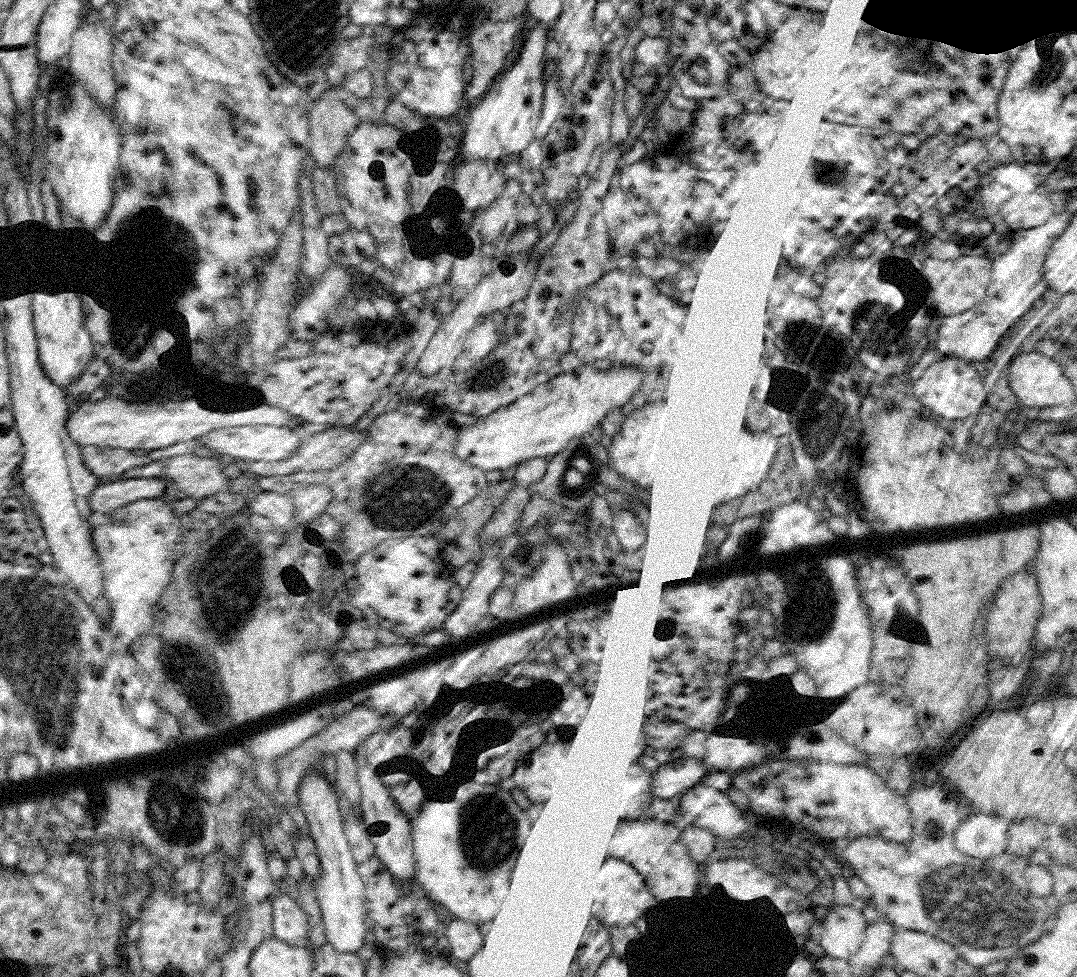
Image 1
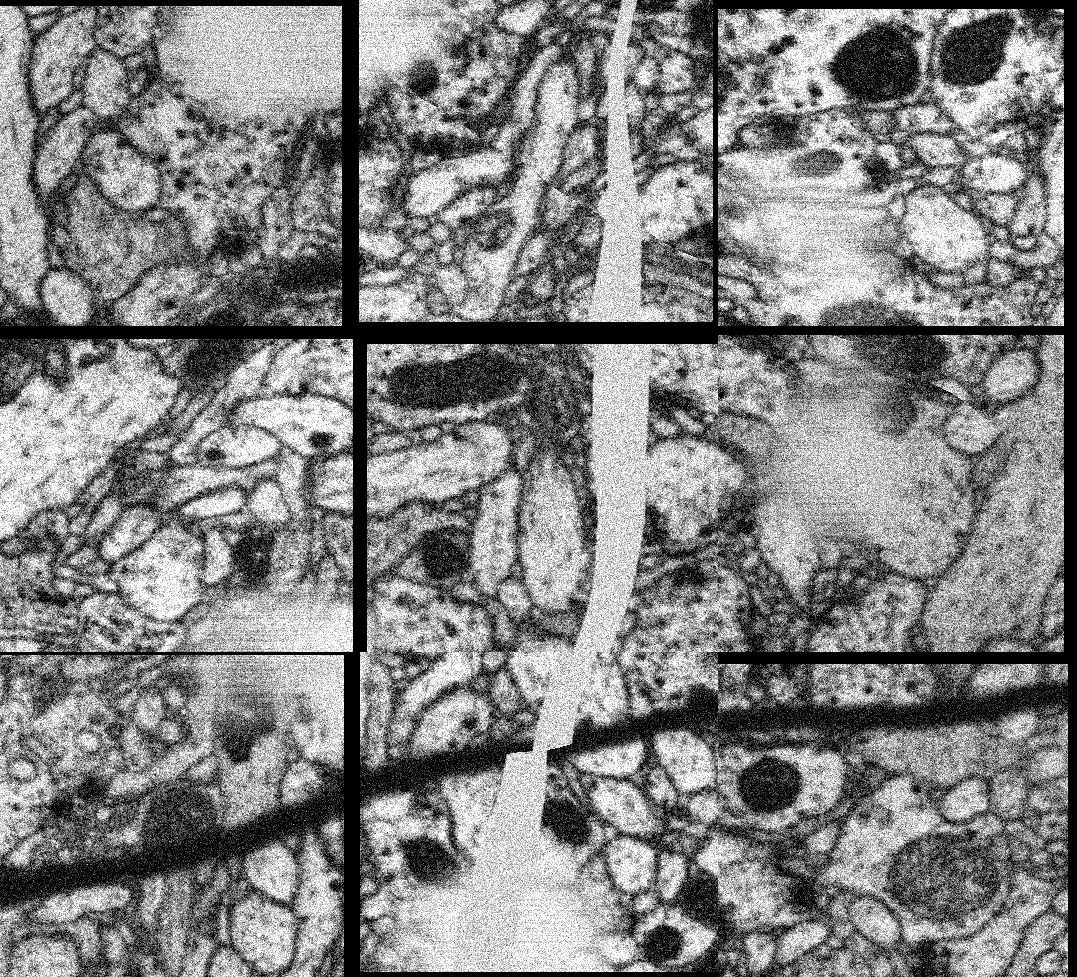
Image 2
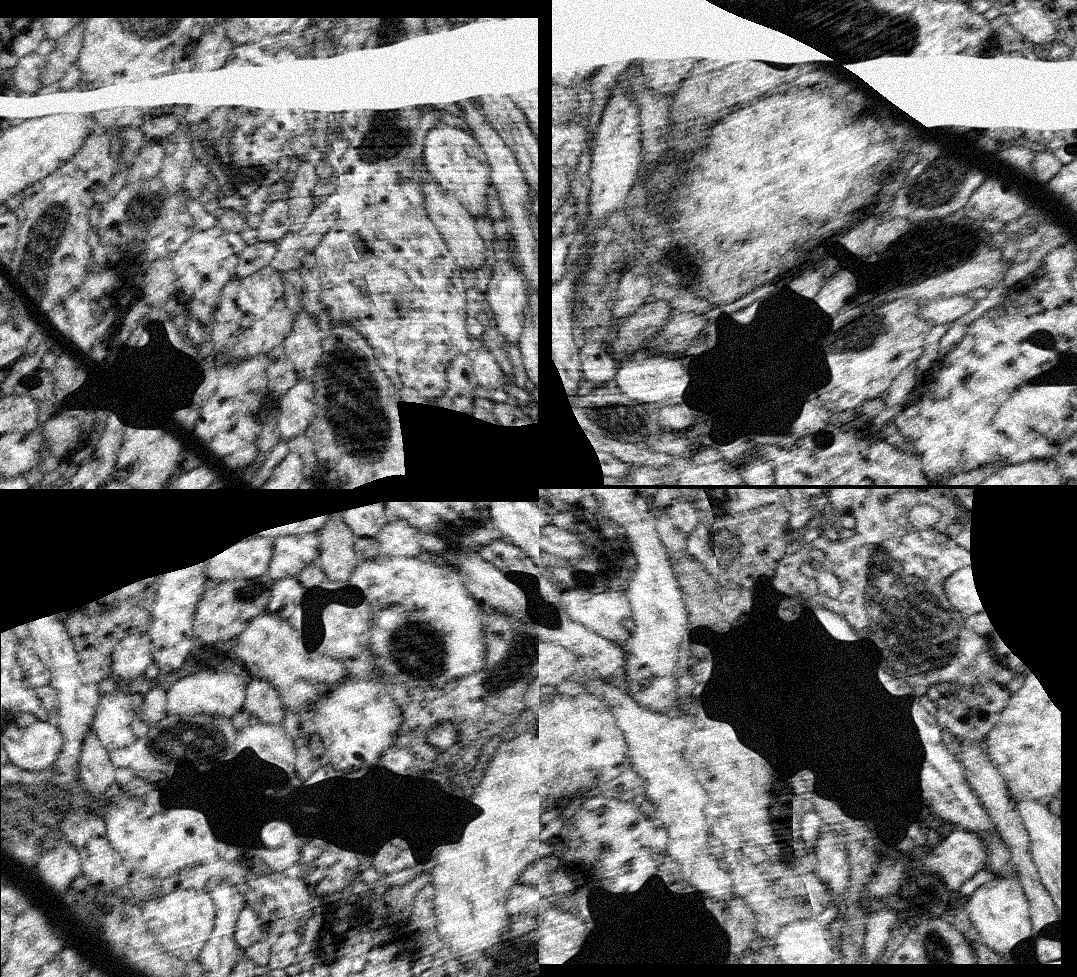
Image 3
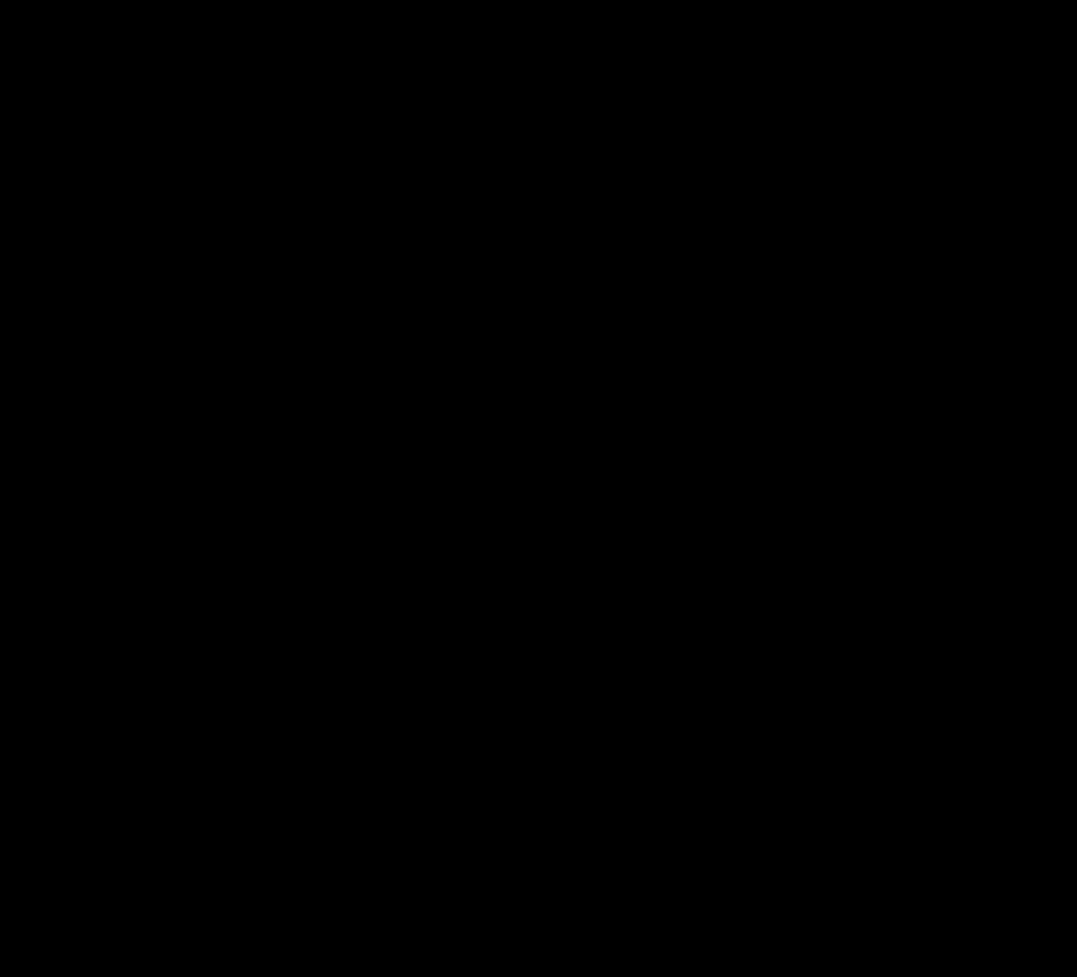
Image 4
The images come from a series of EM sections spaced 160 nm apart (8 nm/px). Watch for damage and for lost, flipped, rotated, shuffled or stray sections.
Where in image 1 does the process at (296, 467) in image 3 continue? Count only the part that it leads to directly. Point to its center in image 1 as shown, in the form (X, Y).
(368, 10)

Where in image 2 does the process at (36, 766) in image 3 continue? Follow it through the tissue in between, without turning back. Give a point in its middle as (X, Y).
(876, 922)

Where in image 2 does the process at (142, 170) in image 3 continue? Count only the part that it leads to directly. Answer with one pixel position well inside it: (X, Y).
(495, 239)

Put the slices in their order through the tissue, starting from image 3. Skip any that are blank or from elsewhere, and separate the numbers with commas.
3, 1, 2

